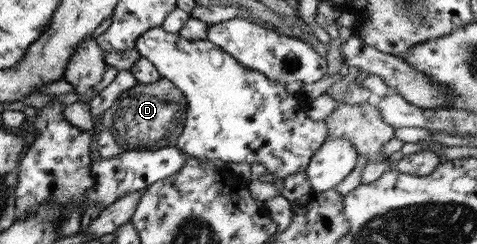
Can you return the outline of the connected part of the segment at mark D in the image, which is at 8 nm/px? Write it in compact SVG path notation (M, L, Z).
M163 77L154 84L136 83L110 107L101 124L114 135L116 142L126 150L143 151L148 148L174 146L181 135L187 111L184 93Z

